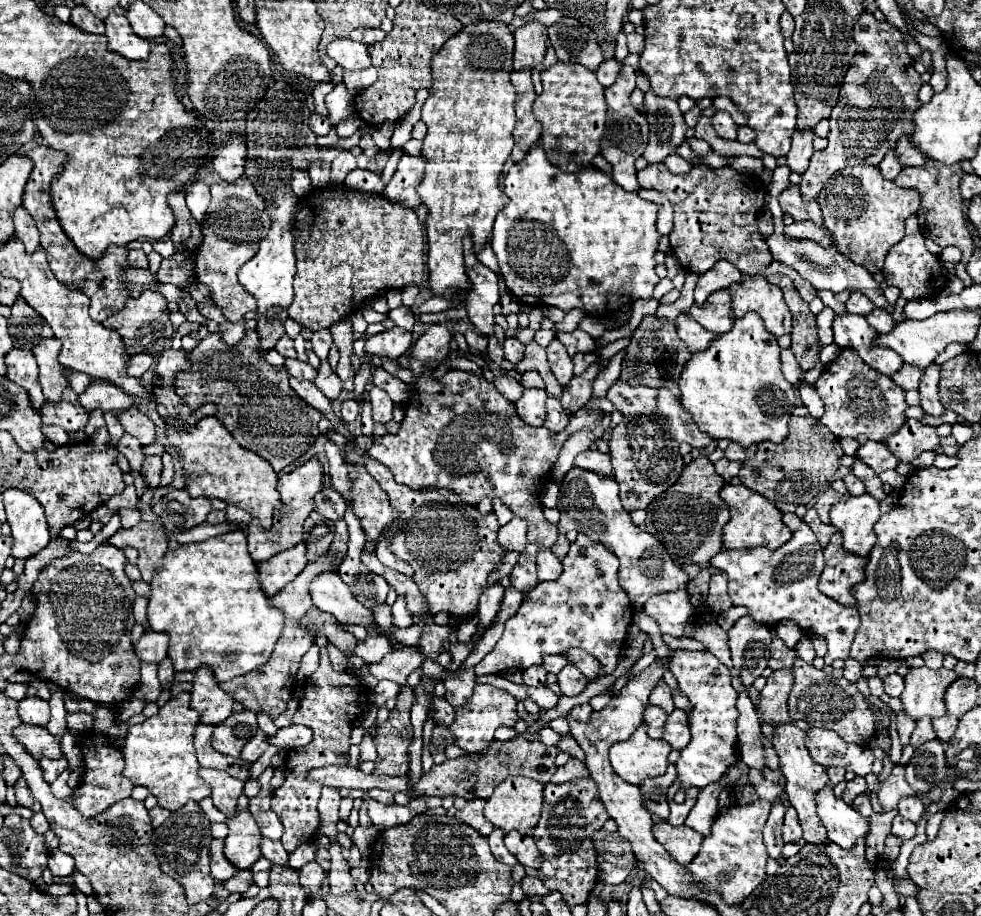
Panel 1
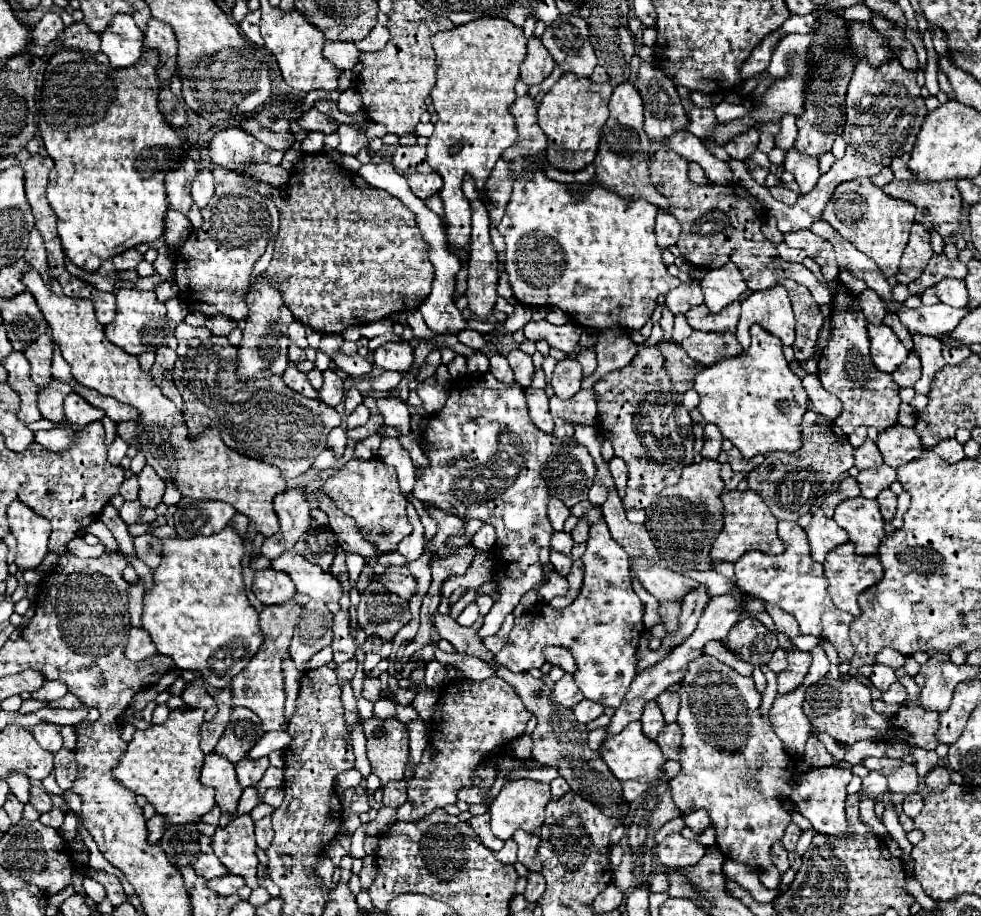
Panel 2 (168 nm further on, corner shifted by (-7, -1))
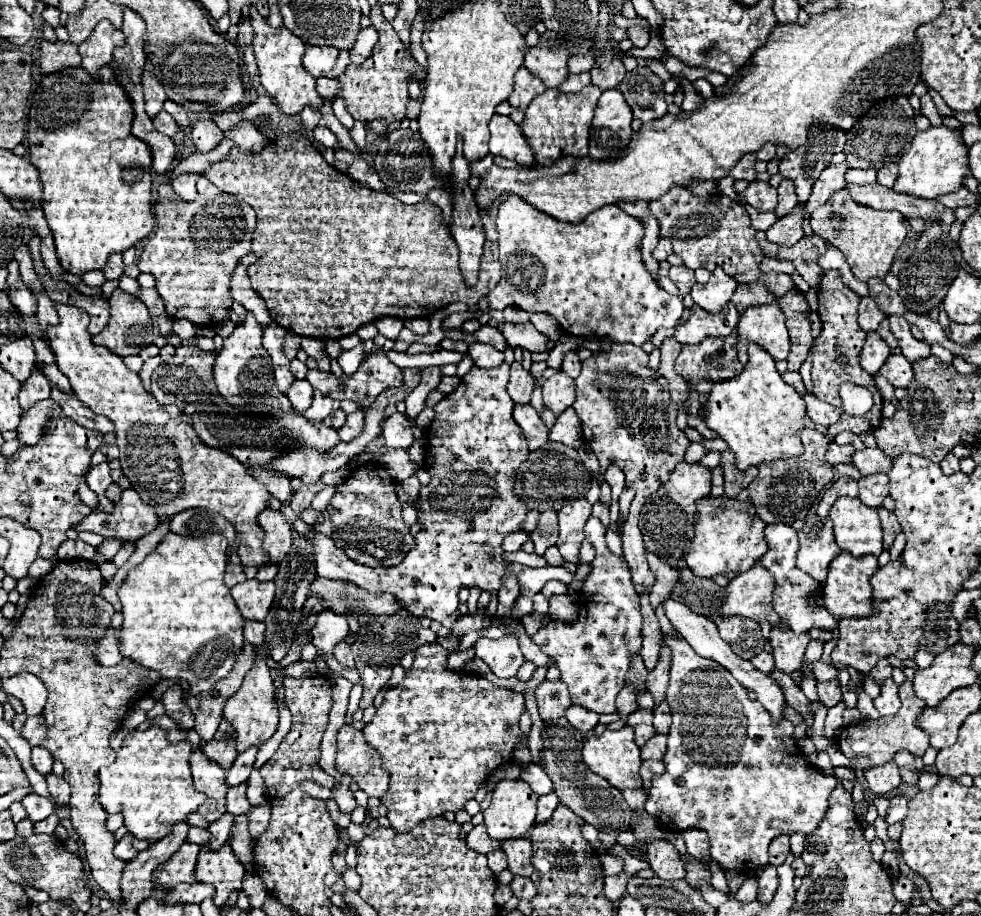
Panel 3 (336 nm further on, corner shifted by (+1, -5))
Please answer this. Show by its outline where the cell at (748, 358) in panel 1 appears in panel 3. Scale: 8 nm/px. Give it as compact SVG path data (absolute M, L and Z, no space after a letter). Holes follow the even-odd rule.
M756 344L748 348L748 354L750 362L744 366L740 376L714 384L708 404L702 406L708 428L728 442L740 470L760 466L762 462L800 456L800 432L806 426L806 404L802 396L780 378L774 358Z

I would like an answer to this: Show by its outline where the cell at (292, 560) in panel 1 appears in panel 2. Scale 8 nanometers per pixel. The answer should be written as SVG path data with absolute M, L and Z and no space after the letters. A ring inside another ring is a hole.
M264 568L254 574L252 592L264 606L268 606L268 604L282 604L282 602L290 600L296 594L296 588L286 572L276 572L274 568Z

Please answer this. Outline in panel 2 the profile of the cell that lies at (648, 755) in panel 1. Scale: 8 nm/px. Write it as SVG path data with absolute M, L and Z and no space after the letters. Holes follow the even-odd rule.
M634 722L620 734L608 738L602 760L618 780L650 784L664 776L662 766L666 758L660 746L644 736L642 722Z

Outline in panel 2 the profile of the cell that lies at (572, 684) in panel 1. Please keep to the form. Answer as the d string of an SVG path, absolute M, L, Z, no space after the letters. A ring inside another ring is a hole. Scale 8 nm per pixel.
M564 674L562 680L556 682L554 688L552 688L552 702L562 704L566 708L574 708L582 698L584 696L582 696L582 692L580 692L572 674Z

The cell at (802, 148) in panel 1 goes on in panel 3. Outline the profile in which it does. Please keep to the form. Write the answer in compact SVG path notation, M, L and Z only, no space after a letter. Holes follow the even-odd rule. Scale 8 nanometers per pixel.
M782 180L778 186L778 206L776 206L774 214L778 218L782 218L782 216L790 214L796 204L798 204L798 200L794 196L794 186L790 184L790 180Z

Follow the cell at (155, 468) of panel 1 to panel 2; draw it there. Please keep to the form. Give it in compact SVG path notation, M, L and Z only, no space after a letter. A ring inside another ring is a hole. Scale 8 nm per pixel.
M144 466L144 470L138 474L138 482L140 482L140 496L138 496L138 500L146 508L154 508L156 504L162 502L164 480L154 472L154 468Z

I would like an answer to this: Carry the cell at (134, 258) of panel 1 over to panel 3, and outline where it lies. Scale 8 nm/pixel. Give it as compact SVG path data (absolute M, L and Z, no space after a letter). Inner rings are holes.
M122 254L110 256L108 264L104 266L104 276L106 280L118 280L124 274L124 264L122 264Z

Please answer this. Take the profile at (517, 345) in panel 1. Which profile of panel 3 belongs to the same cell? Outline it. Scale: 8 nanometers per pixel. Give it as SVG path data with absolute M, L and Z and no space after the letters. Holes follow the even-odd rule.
M520 362L512 364L512 374L508 382L508 394L514 400L514 404L528 404L534 390L534 378L528 370L522 368Z

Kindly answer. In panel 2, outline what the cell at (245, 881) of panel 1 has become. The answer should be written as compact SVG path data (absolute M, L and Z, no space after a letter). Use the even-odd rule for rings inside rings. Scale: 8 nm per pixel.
M228 874L228 876L222 876L222 878L210 880L208 884L210 884L210 888L214 888L214 892L220 892L220 896L230 896L230 894L236 894L238 888L242 888L246 882L244 882L242 876Z

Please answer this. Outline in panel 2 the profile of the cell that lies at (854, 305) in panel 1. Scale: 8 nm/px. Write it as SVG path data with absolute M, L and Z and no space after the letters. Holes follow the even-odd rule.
M866 288L862 294L856 296L856 300L860 302L860 308L870 324L882 324L882 318L886 316L886 306L884 306L884 300L876 292Z

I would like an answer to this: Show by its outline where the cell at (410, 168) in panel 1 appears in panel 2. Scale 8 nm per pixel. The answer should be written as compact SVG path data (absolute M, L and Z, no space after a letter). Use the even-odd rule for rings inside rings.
M398 146L392 152L392 164L396 170L408 180L410 190L426 200L440 192L442 188L442 176L430 168L426 162L426 148L424 146Z

